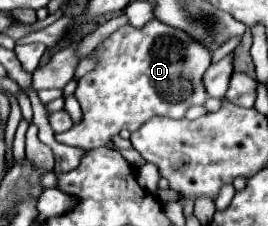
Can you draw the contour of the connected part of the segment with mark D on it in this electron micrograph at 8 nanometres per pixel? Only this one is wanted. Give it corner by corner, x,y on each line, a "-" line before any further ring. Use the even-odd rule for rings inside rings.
158,20
142,28
122,26
98,48
98,68
78,80
76,100
82,106
82,122
64,134
56,134
60,144
92,150
112,142
120,130
136,132
148,118
184,118
186,110
204,104
206,92
202,76
212,62
212,54
182,30
172,30

